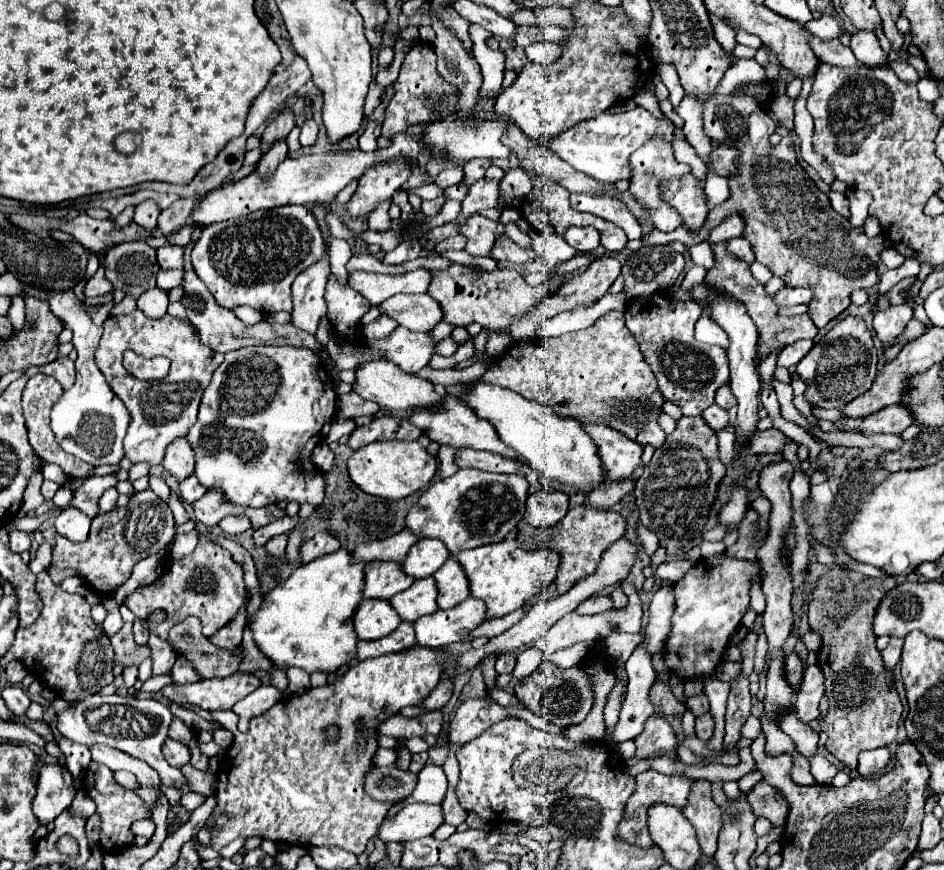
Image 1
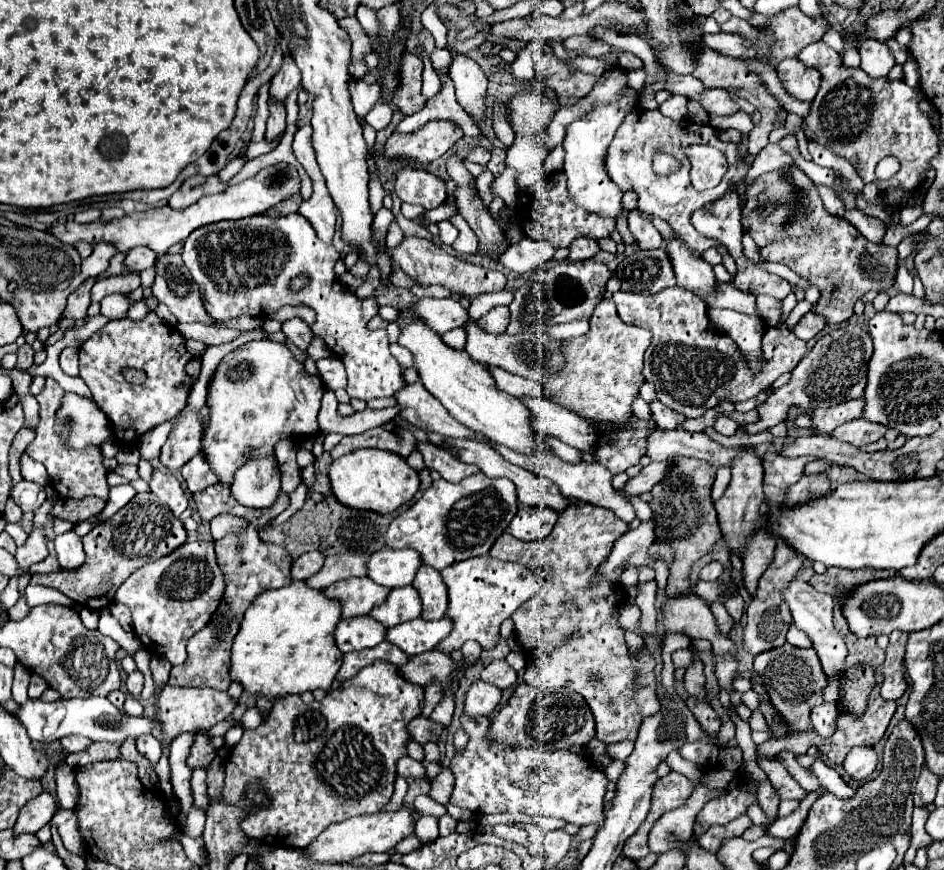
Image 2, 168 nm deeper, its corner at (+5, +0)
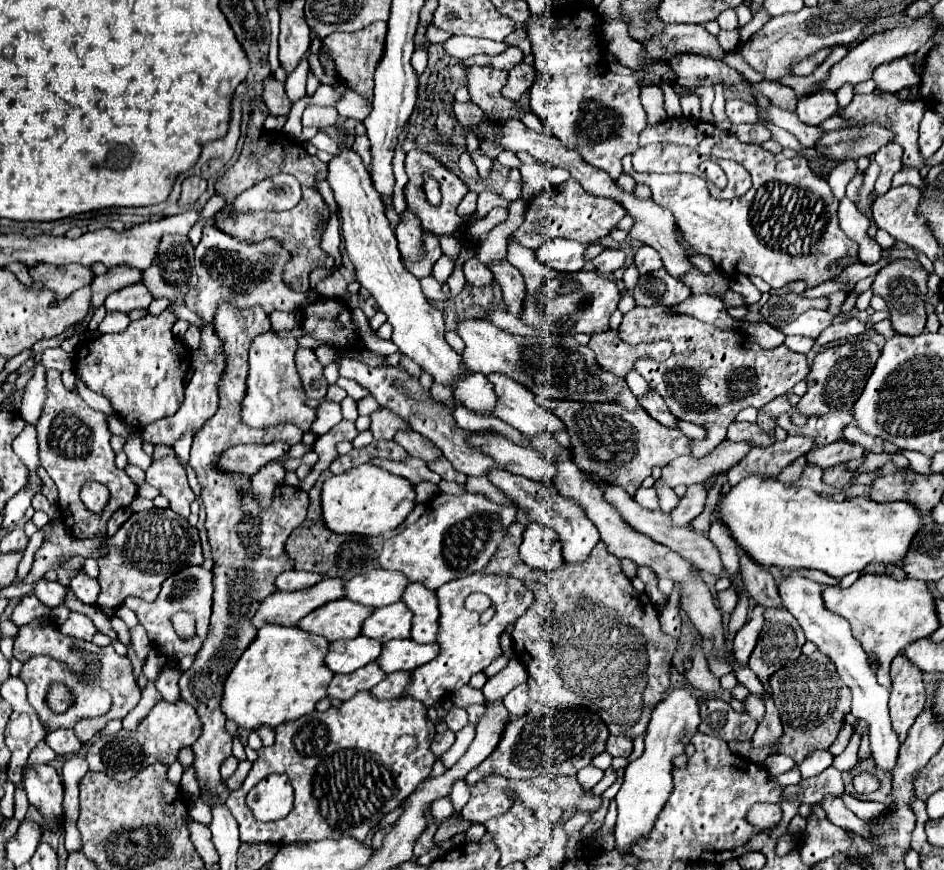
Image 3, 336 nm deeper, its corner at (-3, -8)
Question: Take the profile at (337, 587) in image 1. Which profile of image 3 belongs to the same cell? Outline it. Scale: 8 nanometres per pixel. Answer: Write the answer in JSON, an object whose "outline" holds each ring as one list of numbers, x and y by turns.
{"outline":[[264,624,226,678,222,696,226,718,234,720,240,728,256,730,262,724,276,728,286,720,310,714,316,702,328,696,326,688,334,678,334,672,324,662,328,646,324,636,302,630,300,626]]}

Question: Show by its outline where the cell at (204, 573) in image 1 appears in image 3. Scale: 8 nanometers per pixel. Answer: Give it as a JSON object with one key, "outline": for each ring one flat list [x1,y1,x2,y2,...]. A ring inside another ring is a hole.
{"outline":[[190,566,190,568,184,568,182,572,166,578,166,582,162,584,162,590,158,594,158,598,154,602,146,602,142,598,126,598,126,606,130,610,136,612,140,624,146,628,146,634,150,638,150,642,156,646,156,650,166,656,168,660,172,662,180,662,184,656,194,656,202,642,206,640,206,634,208,634,208,624,210,624,210,614,212,614,212,594,214,594,214,586,212,586,212,572,206,570,204,566],[180,580,180,584,176,584],[176,612,190,612,194,614,196,618,196,636,192,638,180,638,170,622,170,616,176,614]]}

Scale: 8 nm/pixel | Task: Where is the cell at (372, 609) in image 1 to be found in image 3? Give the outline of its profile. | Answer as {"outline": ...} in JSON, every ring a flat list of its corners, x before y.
{"outline":[[360,634,350,640,332,642,330,652,326,656,326,664,336,674,348,674,368,662,374,662,380,656,380,652,382,652,382,642]]}

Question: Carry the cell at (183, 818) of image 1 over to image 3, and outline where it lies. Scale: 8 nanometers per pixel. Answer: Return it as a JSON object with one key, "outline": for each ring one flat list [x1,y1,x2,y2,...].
{"outline":[[160,700,150,714,140,722,138,730,120,730,118,736,98,736,86,752,86,760,90,764,90,770,94,772,104,772,114,780,130,780,134,778,140,770,144,770,150,764,174,764,178,760,178,752,186,746,192,746,198,736,202,734,202,720,198,718,198,712,194,706,186,704,184,700,178,702,168,702]]}

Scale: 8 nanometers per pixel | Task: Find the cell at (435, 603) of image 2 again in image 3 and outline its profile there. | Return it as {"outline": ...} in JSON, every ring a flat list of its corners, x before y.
{"outline":[[412,582,406,586,402,600,414,612,412,638,422,644,434,642,438,636,438,618,440,618,436,592,426,588,424,584]]}

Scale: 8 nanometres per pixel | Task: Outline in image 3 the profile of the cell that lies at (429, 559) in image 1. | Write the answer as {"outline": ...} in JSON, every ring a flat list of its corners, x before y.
{"outline":[[374,568,346,582,346,596,366,606,386,606,402,600,408,578,402,572]]}

